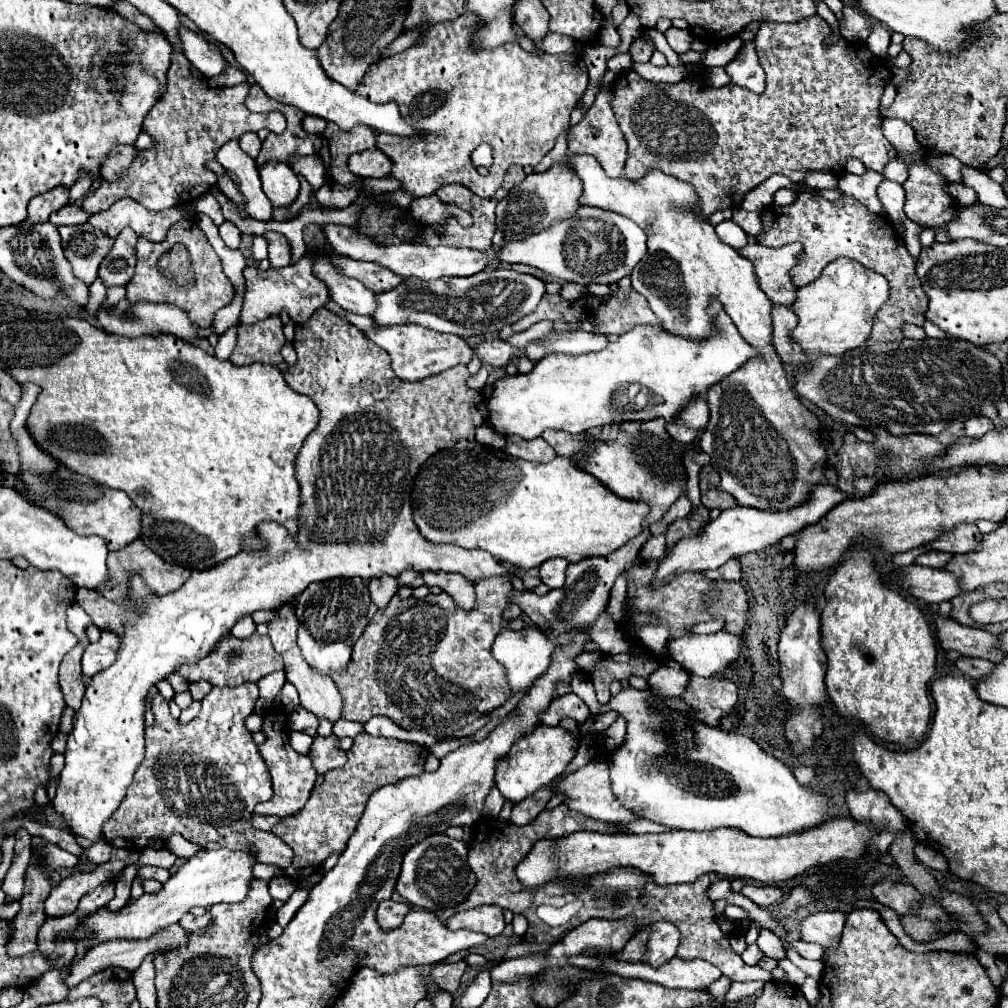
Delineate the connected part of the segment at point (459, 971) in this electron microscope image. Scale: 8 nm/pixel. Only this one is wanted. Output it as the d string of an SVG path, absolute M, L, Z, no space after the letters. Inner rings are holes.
M461 960L461 962L453 962L453 964L437 964L433 970L431 970L431 978L441 986L445 988L447 992L455 992L457 986L459 986L459 978L463 976L463 972L467 970L467 962Z

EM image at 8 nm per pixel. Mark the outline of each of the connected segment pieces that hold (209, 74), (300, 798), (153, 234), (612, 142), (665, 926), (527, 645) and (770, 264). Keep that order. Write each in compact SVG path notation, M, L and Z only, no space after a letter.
M181 28L181 42L183 42L183 54L187 60L205 76L205 78L217 78L225 72L229 66L227 58L221 54L219 46L213 42L207 42L197 32L191 32L189 28Z
M269 710L271 714L265 714L263 722L263 732L267 734L267 740L265 744L259 746L259 752L269 768L269 774L273 778L273 798L269 802L263 802L263 804L257 804L255 806L255 814L261 814L261 816L291 816L295 814L297 810L301 810L305 806L305 802L309 800L309 794L315 786L315 780L317 780L317 772L313 768L313 762L309 756L301 756L297 754L291 746L289 746L289 740L287 740L287 716L281 712L281 710Z
M121 198L109 210L93 214L89 218L89 224L95 230L101 230L103 234L107 234L109 238L117 238L119 232L125 226L129 226L135 230L137 236L147 238L151 242L161 242L167 230L181 218L191 218L191 216L181 212L179 208L151 212L151 210L145 210L145 206L141 206L139 202L133 202L133 198Z
M607 86L597 94L593 106L587 110L583 120L577 126L569 128L567 144L569 144L571 154L591 154L601 164L601 168L607 172L607 176L619 178L623 174L623 166L627 160L627 142L625 142L621 128L617 126L617 118L613 114L611 100L613 100L613 86Z
M657 922L641 930L635 938L631 938L625 944L623 952L619 954L619 960L643 962L653 968L661 968L675 956L677 946L679 946L679 930L669 922Z
M527 626L527 628L517 630L517 632L515 630L503 630L495 638L491 652L493 652L493 658L497 658L497 662L501 662L505 668L511 696L523 694L533 686L533 682L547 670L553 648L555 648L553 642L549 642L549 638L541 630L537 630L535 626Z
M763 244L745 246L739 250L741 256L753 262L759 278L759 288L775 304L791 306L797 298L797 286L791 278L791 268L803 254L801 244L787 244L781 248L767 248Z

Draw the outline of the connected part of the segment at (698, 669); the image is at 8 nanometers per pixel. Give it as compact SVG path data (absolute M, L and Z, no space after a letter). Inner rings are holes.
M715 632L715 634L689 634L669 642L671 658L681 664L689 674L713 676L717 670L723 670L741 654L743 638Z

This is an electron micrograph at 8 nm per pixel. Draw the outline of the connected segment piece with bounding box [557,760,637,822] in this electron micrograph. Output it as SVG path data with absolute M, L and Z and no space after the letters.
M591 760L589 764L585 764L571 776L557 780L557 790L567 794L565 804L571 810L583 812L585 816L591 816L591 818L597 818L603 822L633 822L633 820L637 820L637 814L633 814L633 810L625 810L625 806L621 806L621 802L617 802L617 798L611 790L609 766L605 760Z

